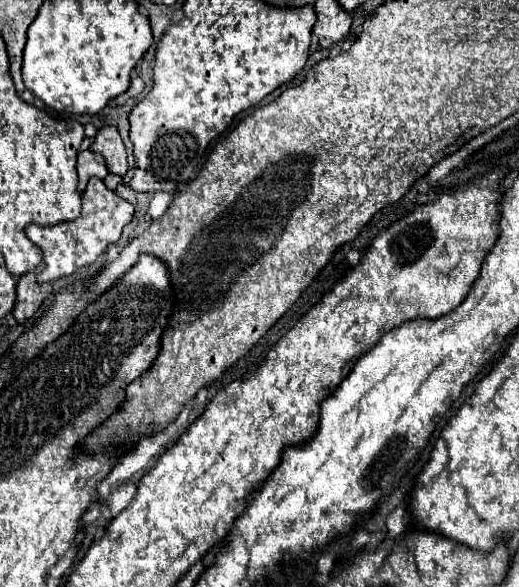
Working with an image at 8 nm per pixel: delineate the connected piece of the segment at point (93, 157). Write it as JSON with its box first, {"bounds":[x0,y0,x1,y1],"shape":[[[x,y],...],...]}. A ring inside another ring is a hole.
{"bounds":[78,150,108,192],"shape":[[[84,150],[78,154],[78,192],[86,188],[86,182],[92,176],[106,178],[106,174],[108,174],[108,168],[104,164],[102,154],[94,154],[92,150]]]}

